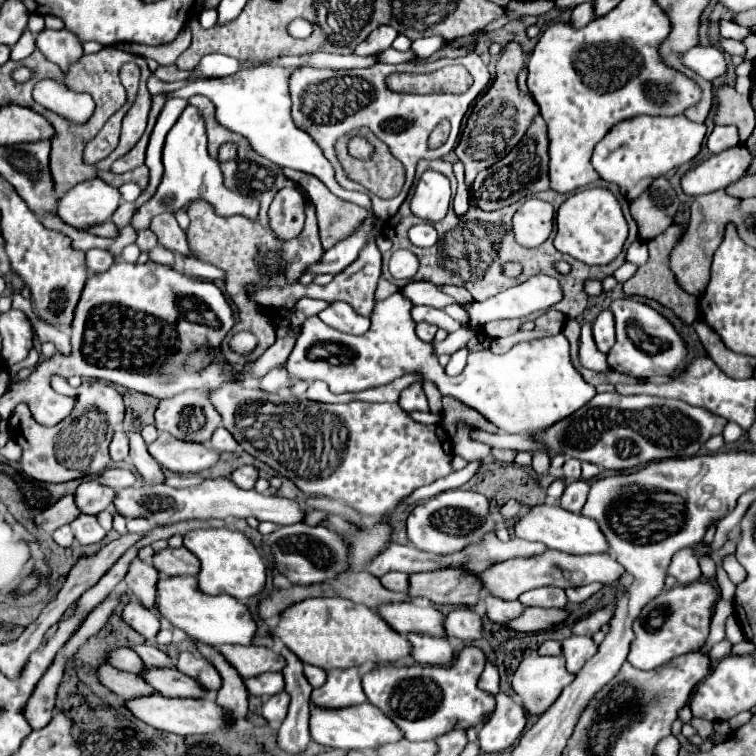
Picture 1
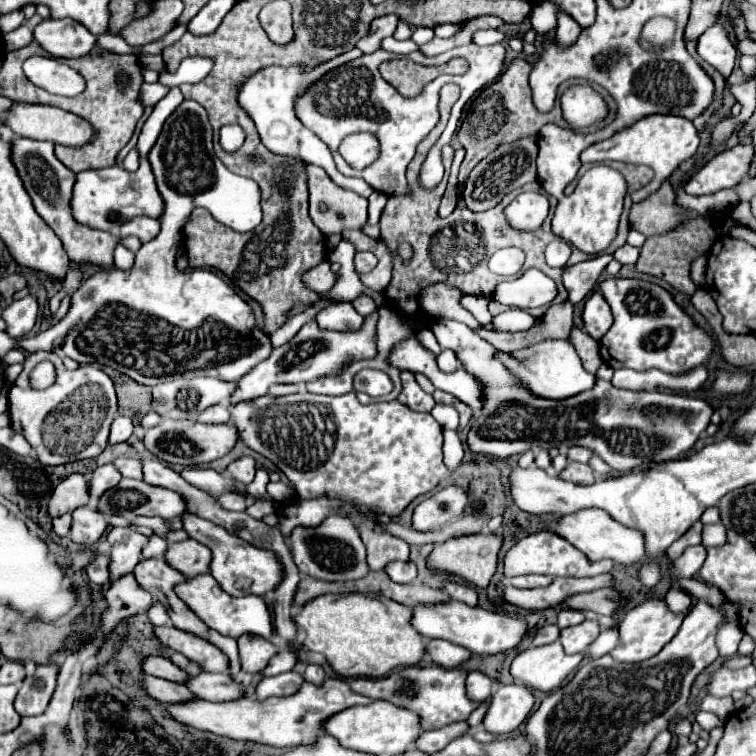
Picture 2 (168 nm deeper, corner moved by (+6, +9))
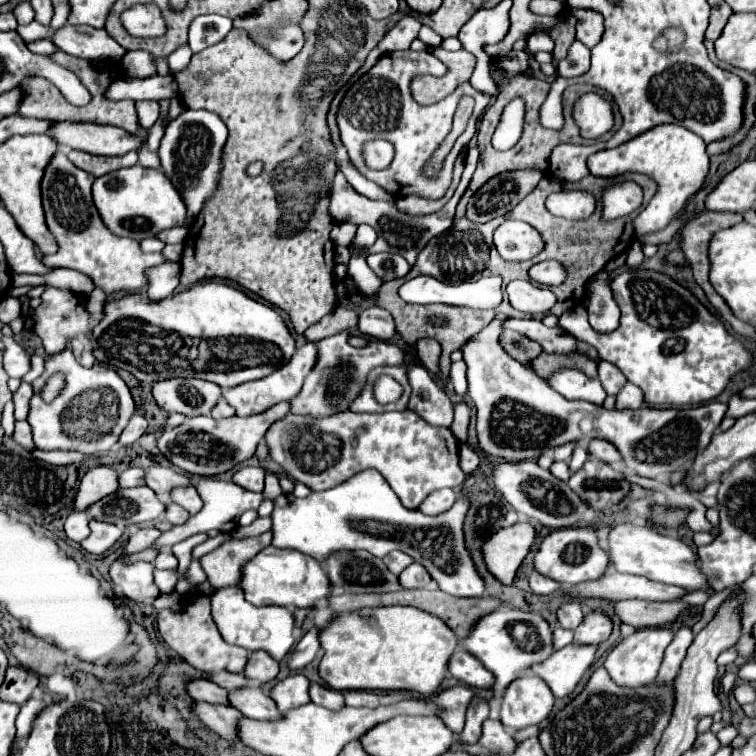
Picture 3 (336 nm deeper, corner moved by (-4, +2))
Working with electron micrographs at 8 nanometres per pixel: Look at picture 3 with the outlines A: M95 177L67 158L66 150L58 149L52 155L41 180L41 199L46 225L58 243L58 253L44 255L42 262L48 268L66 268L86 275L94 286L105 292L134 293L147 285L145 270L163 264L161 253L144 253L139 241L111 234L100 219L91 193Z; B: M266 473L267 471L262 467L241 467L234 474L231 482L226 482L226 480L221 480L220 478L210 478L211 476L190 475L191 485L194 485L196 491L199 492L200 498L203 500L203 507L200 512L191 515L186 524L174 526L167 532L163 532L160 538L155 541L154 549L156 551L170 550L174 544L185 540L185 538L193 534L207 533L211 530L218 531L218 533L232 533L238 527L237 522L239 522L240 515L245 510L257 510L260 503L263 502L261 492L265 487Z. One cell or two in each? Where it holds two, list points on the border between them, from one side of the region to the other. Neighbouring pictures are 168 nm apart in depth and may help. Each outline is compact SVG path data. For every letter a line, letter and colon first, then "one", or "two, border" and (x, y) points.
A: one
B: two, border (232, 481), (246, 489), (260, 493)

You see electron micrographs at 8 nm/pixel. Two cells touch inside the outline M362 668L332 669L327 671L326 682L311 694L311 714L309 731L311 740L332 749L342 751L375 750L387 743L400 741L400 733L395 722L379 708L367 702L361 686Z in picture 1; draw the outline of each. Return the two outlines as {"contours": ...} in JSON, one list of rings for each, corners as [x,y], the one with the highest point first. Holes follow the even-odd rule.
{"contours":[[[[362,668],[332,669],[327,671],[326,682],[313,689],[311,704],[322,708],[344,708],[367,702],[361,686]]],[[[368,703],[348,706],[344,708],[322,708],[311,704],[309,716],[309,731],[311,740],[332,749],[342,751],[375,750],[387,743],[400,741],[403,734],[400,733],[395,722],[387,717],[379,708]]]]}

